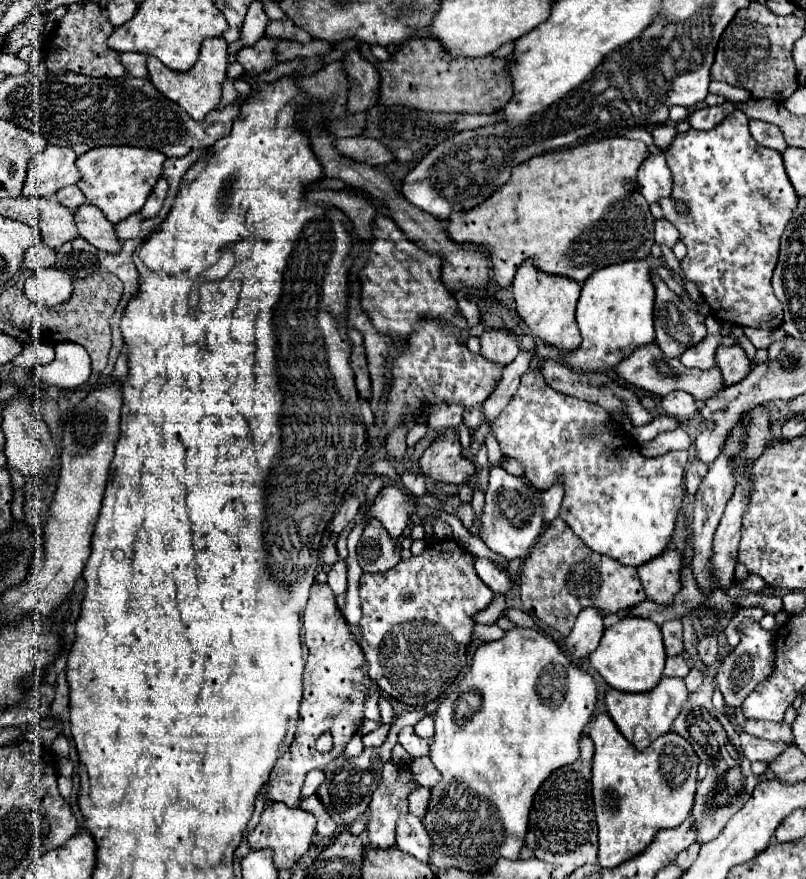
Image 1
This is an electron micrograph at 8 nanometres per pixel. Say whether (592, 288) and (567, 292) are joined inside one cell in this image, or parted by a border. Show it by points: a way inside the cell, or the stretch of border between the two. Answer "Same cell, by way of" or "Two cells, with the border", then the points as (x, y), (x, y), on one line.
Two cells, with the border (559, 351), (573, 352), (574, 350), (577, 350), (580, 347), (581, 334), (580, 329), (578, 328), (575, 313), (577, 303), (580, 297), (581, 285)

